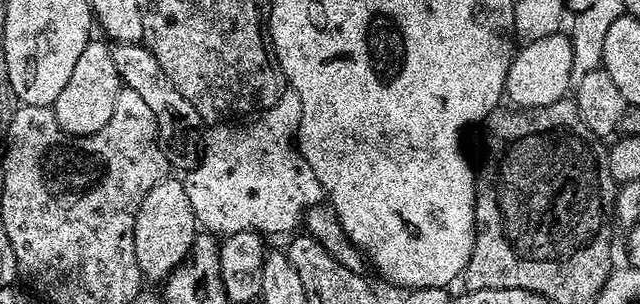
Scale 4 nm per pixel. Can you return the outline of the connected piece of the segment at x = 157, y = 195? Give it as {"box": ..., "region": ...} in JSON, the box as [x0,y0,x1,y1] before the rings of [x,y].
{"box":[134,177,200,281],"region":[[[167,177],[152,185],[152,189],[148,189],[148,197],[144,197],[140,205],[140,213],[136,213],[134,230],[136,261],[147,280],[165,281],[173,270],[189,257],[194,236],[200,231],[198,219],[193,213],[191,202],[188,201],[183,180],[176,178]]]}

